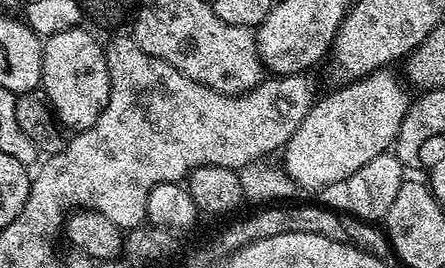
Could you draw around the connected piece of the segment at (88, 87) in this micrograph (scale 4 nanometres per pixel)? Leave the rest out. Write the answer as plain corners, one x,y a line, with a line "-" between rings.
86,27
70,28
61,34
53,34
43,40
43,83
47,103
54,111
58,122
64,129
82,130
93,126
109,98
111,83
109,82
109,66
107,53
102,43
98,44
85,30

